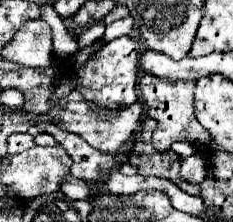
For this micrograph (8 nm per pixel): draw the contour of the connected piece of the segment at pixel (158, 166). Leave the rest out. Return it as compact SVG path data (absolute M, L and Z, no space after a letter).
M145 118L141 122L141 126L135 130L133 134L133 148L129 152L129 162L133 166L137 166L137 172L141 176L159 176L159 178L167 178L171 182L175 182L181 190L185 190L187 194L199 196L201 194L201 186L199 184L189 184L179 176L179 166L181 166L181 158L169 150L169 152L157 152L151 146L151 134L153 134L153 126L155 122L151 118Z

